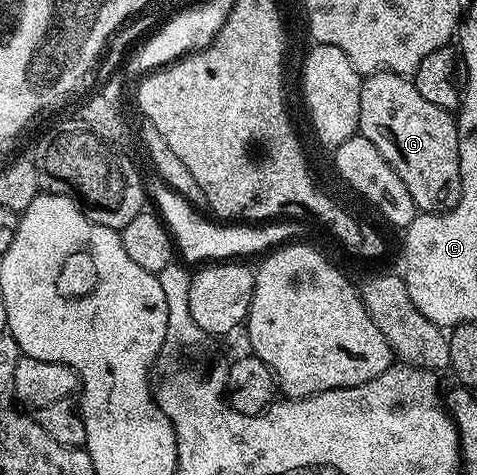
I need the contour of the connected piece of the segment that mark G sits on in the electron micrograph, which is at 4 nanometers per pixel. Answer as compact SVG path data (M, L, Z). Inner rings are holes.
M368 74L363 78L361 88L361 116L359 117L359 134L401 176L401 184L409 188L413 196L416 211L424 214L442 214L454 208L461 196L461 160L459 159L459 124L456 115L450 110L437 108L429 104L421 92L417 92L414 81L401 74Z

